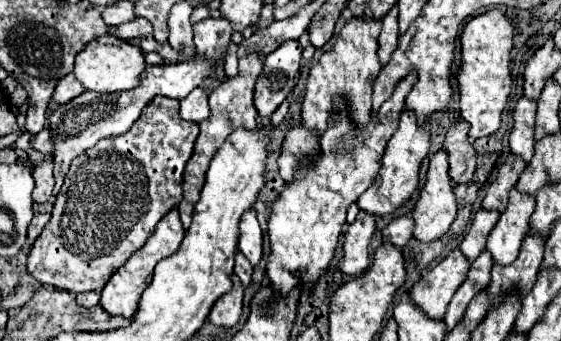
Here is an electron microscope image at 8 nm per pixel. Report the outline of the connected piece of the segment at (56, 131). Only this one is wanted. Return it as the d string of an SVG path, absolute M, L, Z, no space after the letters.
M193 58L189 62L177 62L177 64L165 64L165 66L147 66L141 74L141 84L127 92L117 94L97 94L97 92L83 92L81 96L73 98L67 104L61 104L57 110L49 116L49 126L53 130L53 162L55 162L55 188L53 194L59 192L63 178L69 170L69 164L75 156L85 152L85 148L93 146L97 140L111 136L111 134L123 134L127 132L133 122L139 118L141 110L155 98L155 96L167 96L167 98L185 98L193 88L197 88L205 78L211 74L211 62Z

